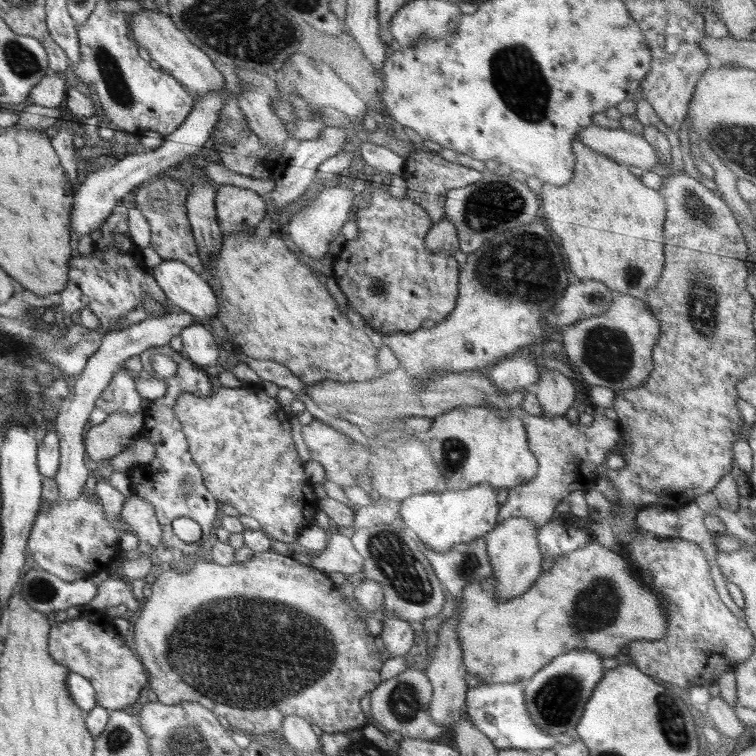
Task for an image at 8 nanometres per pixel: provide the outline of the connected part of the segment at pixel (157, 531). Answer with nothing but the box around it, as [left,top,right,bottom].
[121,494,162,548]

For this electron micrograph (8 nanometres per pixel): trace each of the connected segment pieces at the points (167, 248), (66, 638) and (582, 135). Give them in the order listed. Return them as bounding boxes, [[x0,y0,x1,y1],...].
[[135,177,206,277],[50,613,148,711],[576,124,661,171]]

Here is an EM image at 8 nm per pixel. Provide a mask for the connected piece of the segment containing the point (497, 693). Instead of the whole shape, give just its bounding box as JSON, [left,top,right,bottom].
[465,678,558,753]

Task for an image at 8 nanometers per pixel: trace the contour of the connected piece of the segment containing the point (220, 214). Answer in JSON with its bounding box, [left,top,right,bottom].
[215,185,268,234]

